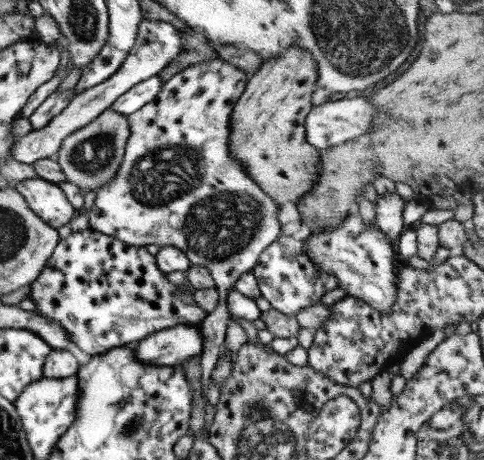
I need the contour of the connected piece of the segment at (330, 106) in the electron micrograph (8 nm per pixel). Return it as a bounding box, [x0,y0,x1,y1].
[306,97,378,148]

